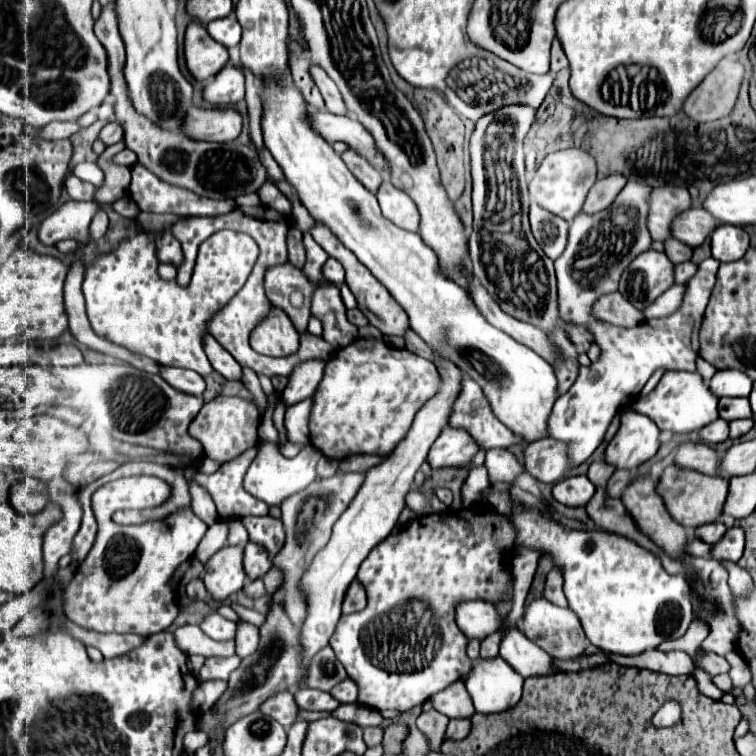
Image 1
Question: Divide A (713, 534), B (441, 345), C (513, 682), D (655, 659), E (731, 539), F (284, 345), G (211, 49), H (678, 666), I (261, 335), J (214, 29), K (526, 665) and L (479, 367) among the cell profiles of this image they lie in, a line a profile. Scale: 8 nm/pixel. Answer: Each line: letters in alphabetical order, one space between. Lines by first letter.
A
B L
C
D H
E
F I
G
J
K

